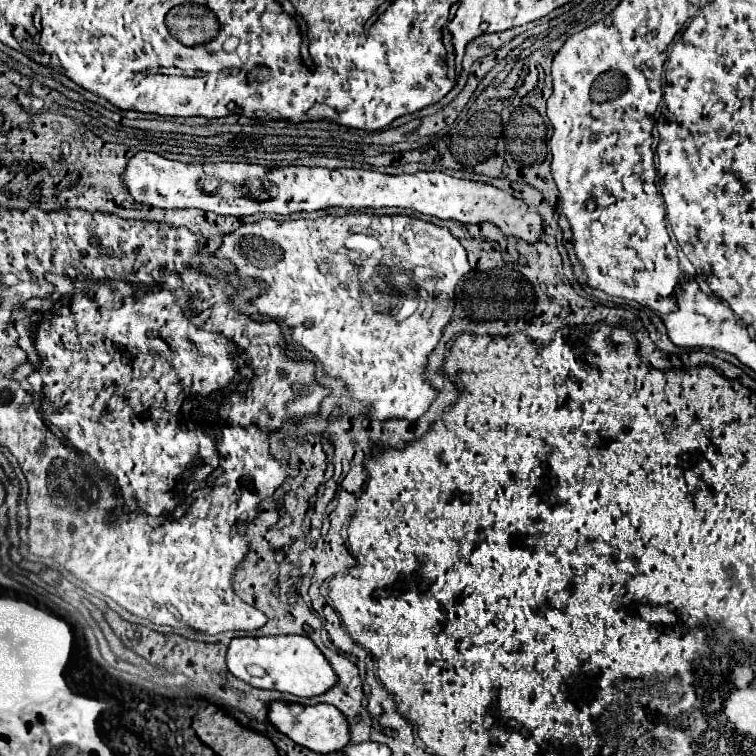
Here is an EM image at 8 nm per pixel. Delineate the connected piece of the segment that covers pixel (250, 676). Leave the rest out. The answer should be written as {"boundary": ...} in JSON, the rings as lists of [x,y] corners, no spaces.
{"boundary":[[[300,635],[236,637],[228,645],[226,665],[234,677],[258,689],[276,689],[276,691],[292,693],[296,697],[322,695],[338,681],[336,673],[332,671],[322,651],[308,637],[300,637]]]}

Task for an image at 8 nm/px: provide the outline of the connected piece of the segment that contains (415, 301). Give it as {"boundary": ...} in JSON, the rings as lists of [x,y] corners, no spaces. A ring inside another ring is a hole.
{"boundary":[[[348,213],[342,217],[324,215],[316,221],[260,219],[258,223],[242,225],[226,235],[216,257],[230,259],[242,279],[256,277],[268,283],[268,291],[254,299],[258,311],[274,319],[284,319],[294,341],[312,353],[328,375],[344,379],[354,399],[370,405],[372,419],[386,421],[402,417],[414,421],[434,401],[438,391],[430,387],[422,371],[428,353],[442,337],[444,325],[452,319],[454,287],[462,275],[470,271],[464,247],[448,229],[416,217],[370,213]],[[398,271],[412,277],[408,287],[398,283],[402,277],[386,277],[386,273]]]}

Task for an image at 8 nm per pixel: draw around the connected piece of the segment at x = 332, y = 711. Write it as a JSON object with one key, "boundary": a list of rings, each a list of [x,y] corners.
{"boundary":[[[272,701],[268,705],[268,719],[270,723],[282,731],[284,735],[288,735],[294,743],[312,749],[316,753],[332,753],[332,751],[342,751],[344,745],[350,743],[350,731],[348,731],[348,723],[346,717],[332,705],[326,703],[316,703],[316,705],[304,705],[302,713],[298,717],[292,715],[292,709],[284,703],[284,701]]]}

